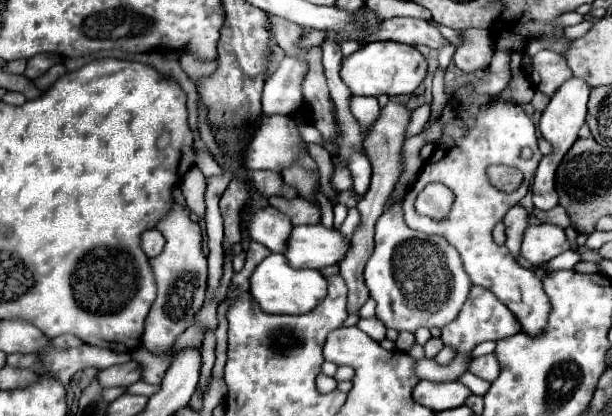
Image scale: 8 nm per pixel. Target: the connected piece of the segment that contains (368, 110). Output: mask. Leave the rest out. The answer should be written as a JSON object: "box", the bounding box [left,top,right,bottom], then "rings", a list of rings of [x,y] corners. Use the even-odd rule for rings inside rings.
{"box":[352,97,380,131],"rings":[[[354,97],[352,99],[352,113],[358,119],[362,131],[378,117],[378,111],[380,107],[378,107],[376,97]]]}

